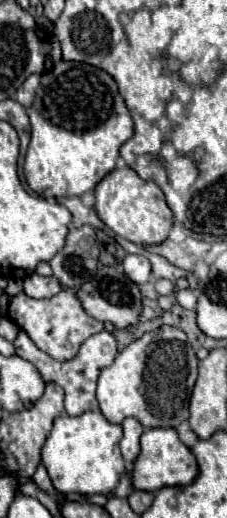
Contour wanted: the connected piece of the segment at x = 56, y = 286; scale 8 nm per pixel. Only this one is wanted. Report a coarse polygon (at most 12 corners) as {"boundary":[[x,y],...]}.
{"boundary":[[31,274],[23,292],[31,298],[51,298],[61,290],[53,276]]}

